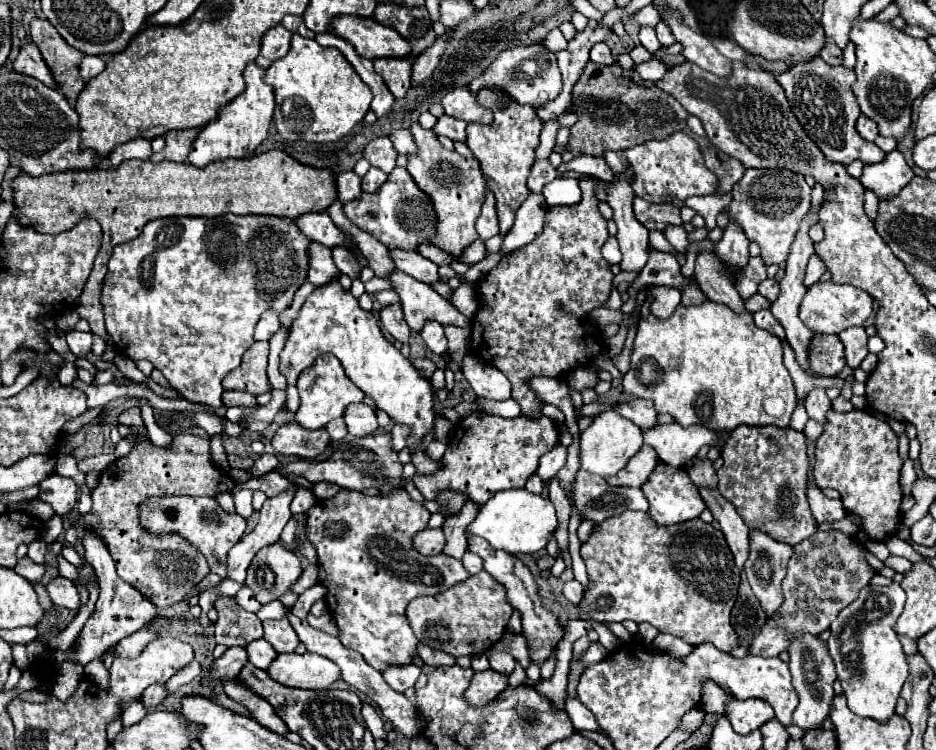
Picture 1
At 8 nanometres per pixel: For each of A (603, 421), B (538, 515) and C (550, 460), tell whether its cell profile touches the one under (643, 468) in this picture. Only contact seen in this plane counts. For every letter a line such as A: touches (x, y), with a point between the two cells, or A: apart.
A: touches (626, 463)
B: apart
C: apart

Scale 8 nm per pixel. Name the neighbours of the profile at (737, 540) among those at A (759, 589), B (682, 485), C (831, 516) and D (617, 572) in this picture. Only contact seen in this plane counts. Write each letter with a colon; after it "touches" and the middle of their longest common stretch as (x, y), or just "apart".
A: touches (748, 549)
B: touches (702, 497)
C: apart
D: touches (730, 550)

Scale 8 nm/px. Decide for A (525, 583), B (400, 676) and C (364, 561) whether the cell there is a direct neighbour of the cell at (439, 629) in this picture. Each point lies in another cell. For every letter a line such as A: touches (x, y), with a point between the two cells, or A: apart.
A: touches (502, 584)
B: apart
C: touches (426, 595)

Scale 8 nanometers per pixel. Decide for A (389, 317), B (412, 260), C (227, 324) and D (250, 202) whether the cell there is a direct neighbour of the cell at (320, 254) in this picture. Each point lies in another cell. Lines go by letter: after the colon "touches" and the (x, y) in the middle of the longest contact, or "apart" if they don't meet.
A: apart
B: apart
C: touches (306, 260)
D: apart

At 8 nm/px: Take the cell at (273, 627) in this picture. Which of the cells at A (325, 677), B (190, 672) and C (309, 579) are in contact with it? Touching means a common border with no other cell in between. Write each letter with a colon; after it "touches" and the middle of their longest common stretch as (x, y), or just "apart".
A: touches (286, 652)
B: apart
C: apart

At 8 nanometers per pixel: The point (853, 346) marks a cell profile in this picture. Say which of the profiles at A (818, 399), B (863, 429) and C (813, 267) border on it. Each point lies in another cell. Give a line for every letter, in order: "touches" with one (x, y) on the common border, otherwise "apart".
A: apart
B: apart
C: apart

